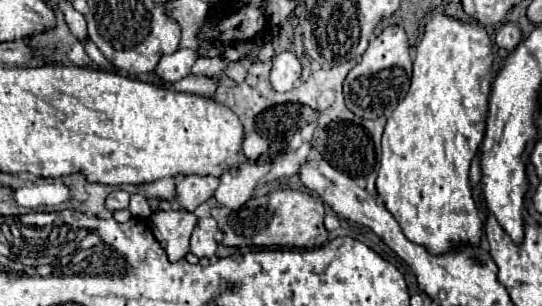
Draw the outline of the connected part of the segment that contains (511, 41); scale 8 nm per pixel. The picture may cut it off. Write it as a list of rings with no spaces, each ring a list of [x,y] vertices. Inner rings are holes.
[[[502,25],[494,39],[496,47],[504,47],[506,51],[514,51],[514,47],[520,43],[520,29],[516,25]]]

